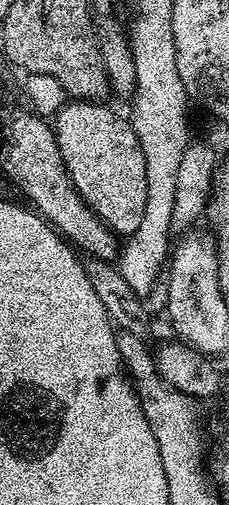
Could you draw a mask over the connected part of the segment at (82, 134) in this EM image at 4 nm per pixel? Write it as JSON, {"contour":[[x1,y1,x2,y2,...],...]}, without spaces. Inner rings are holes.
{"contour":[[79,100,76,102,66,102,55,115,55,131,57,133,57,145,59,154,63,154,63,162,71,182,77,187,77,193,87,202,87,206,98,216,109,229,116,232,118,237,128,238,132,236,135,230,139,230,139,224,143,222,143,210,147,207,147,162,143,158,143,150,139,146,139,138,135,138,132,123,128,119,120,120,111,109,105,108,104,103,91,100]]}

